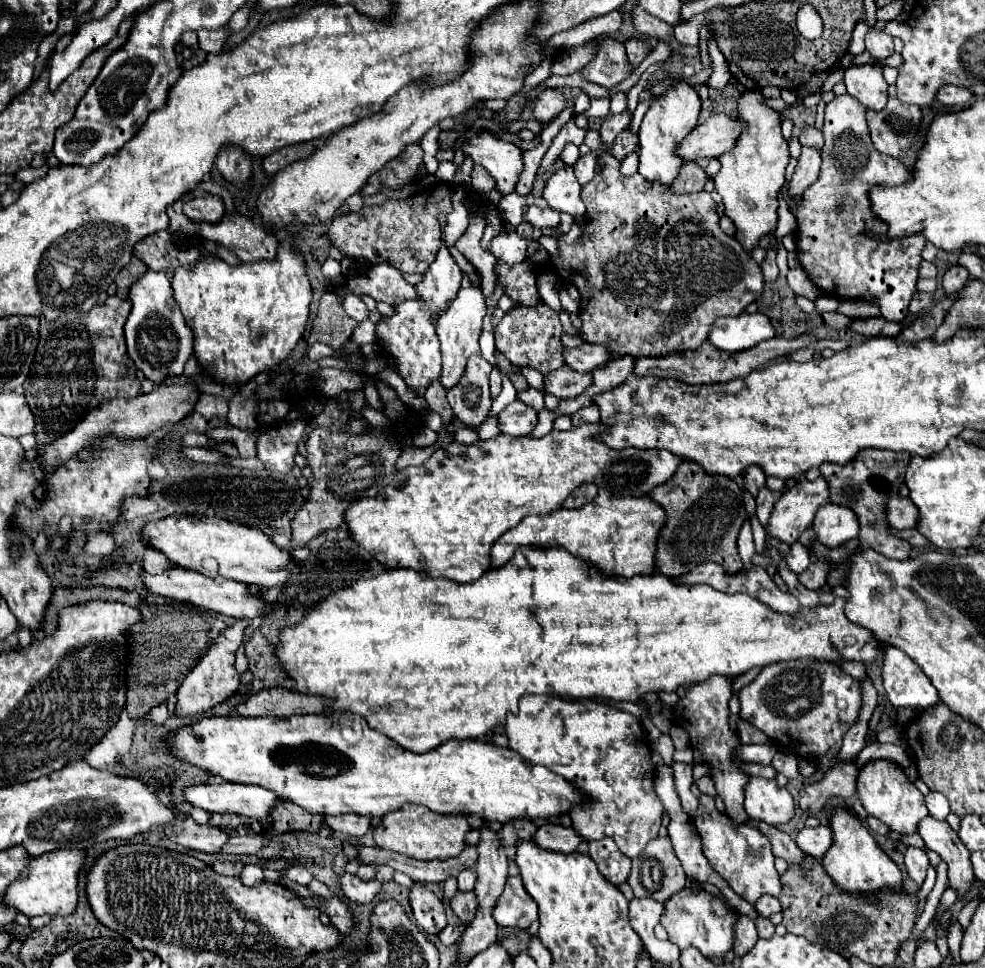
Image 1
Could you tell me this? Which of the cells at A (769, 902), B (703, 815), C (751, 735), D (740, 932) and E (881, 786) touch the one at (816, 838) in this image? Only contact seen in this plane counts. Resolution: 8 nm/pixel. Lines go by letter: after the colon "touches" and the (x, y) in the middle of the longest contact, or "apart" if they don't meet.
A: apart
B: apart
C: apart
D: apart
E: apart

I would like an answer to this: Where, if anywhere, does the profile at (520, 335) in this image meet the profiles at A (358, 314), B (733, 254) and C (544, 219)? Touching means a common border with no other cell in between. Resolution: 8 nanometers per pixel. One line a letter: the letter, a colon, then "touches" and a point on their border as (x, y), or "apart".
A: apart
B: touches (528, 306)
C: apart

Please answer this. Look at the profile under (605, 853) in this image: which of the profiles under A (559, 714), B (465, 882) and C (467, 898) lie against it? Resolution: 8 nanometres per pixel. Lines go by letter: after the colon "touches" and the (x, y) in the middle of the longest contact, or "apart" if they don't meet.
A: touches (613, 841)
B: apart
C: apart

